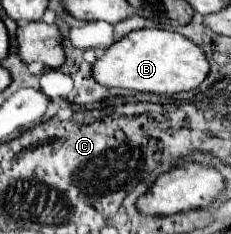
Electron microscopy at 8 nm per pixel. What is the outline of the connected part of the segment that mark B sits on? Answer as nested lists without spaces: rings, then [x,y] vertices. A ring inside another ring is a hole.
[[[134,30],[122,36],[118,42],[108,46],[104,54],[92,64],[92,76],[102,86],[116,86],[136,92],[152,92],[152,94],[176,94],[196,88],[208,74],[208,60],[204,60],[204,52],[200,52],[200,46],[192,44],[178,32],[170,30]]]

